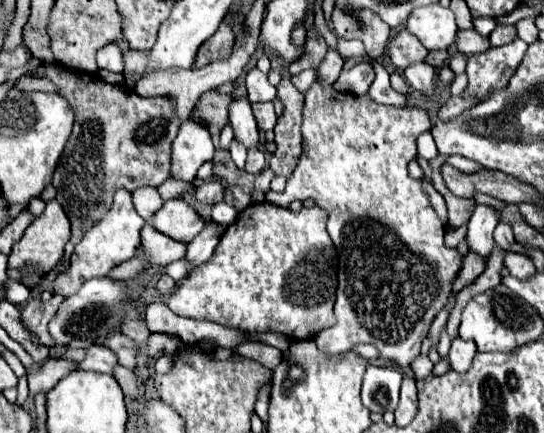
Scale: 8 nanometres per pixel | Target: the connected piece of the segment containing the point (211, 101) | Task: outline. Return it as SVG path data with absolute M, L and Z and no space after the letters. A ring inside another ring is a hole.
M207 91L199 97L199 103L195 105L195 111L191 113L191 119L199 119L201 123L209 125L215 149L219 149L219 133L223 125L229 121L227 107L231 103L231 95L219 95L215 91Z

